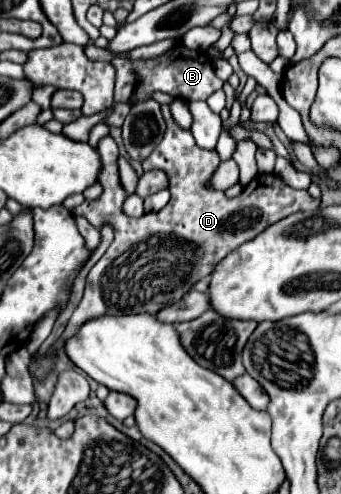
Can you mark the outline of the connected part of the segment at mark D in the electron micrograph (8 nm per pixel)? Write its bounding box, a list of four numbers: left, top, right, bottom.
[29,105,319,381]

